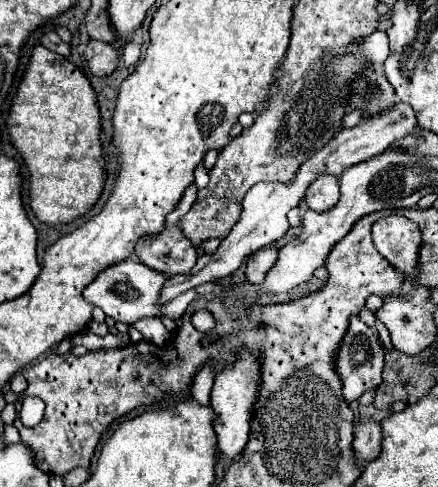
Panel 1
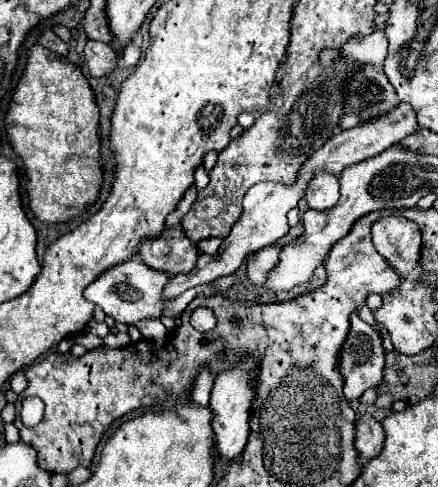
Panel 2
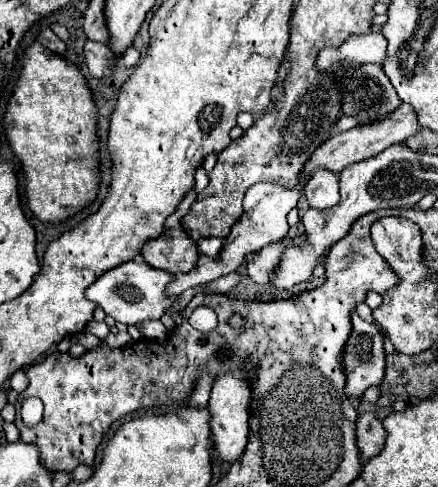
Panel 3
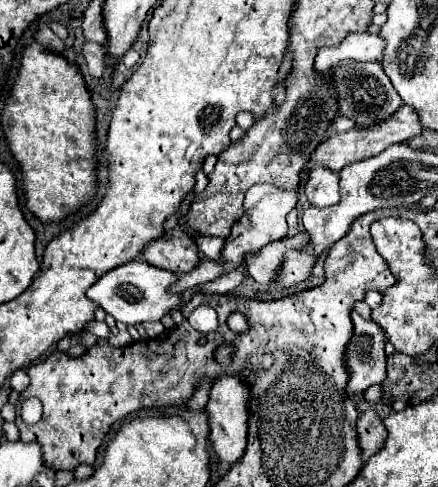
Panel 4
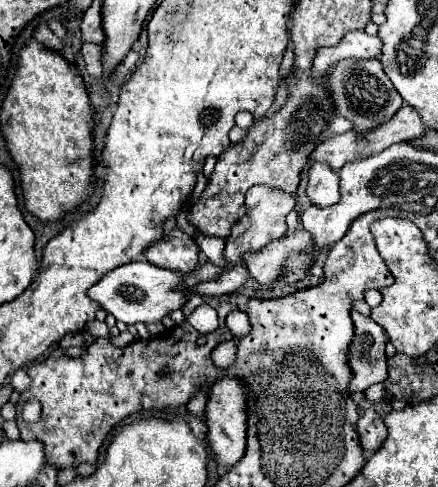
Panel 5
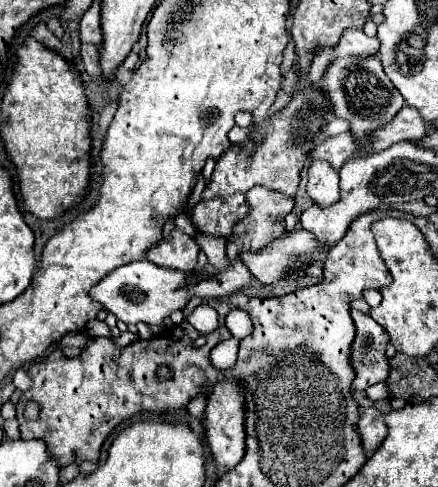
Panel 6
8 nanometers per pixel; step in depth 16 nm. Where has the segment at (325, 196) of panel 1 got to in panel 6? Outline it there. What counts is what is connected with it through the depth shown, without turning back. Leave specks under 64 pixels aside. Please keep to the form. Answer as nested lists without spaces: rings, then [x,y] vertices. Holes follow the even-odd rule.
[[[314,160],[308,168],[308,196],[318,206],[330,206],[340,200],[338,170],[324,160]]]

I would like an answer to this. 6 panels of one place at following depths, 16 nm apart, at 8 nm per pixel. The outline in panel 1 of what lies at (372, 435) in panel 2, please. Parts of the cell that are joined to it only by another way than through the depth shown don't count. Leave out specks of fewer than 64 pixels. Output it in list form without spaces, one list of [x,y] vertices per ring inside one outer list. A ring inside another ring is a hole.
[[[366,416],[358,420],[356,432],[354,432],[354,450],[356,450],[356,460],[360,466],[366,466],[370,460],[374,460],[382,448],[382,426]]]

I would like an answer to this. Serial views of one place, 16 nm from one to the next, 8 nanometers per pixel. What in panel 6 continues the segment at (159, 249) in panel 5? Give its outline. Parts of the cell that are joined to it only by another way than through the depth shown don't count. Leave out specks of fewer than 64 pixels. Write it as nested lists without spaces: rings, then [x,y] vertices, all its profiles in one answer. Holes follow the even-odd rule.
[[[172,230],[170,238],[168,240],[164,238],[158,244],[158,248],[152,248],[152,252],[148,252],[146,258],[158,266],[192,272],[198,262],[198,254],[200,254],[200,246],[192,236],[180,230]]]

